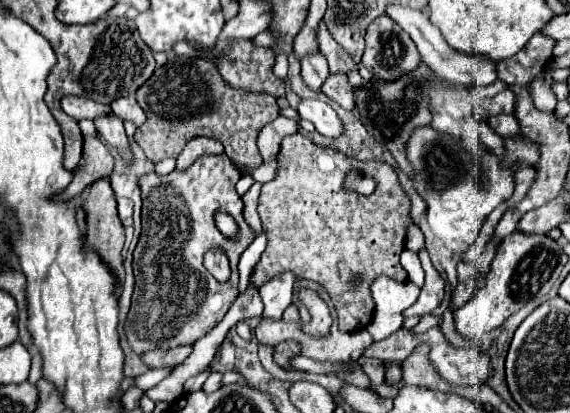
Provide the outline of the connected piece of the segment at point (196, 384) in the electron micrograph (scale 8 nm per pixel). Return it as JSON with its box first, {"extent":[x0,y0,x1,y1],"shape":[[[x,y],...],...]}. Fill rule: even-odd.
{"extent":[183,367,211,393],"shape":[[[207,367],[204,371],[202,371],[198,375],[190,378],[190,380],[187,380],[183,388],[184,393],[195,392],[197,390],[201,390],[203,384],[209,377],[210,373],[211,373],[210,367]]]}

